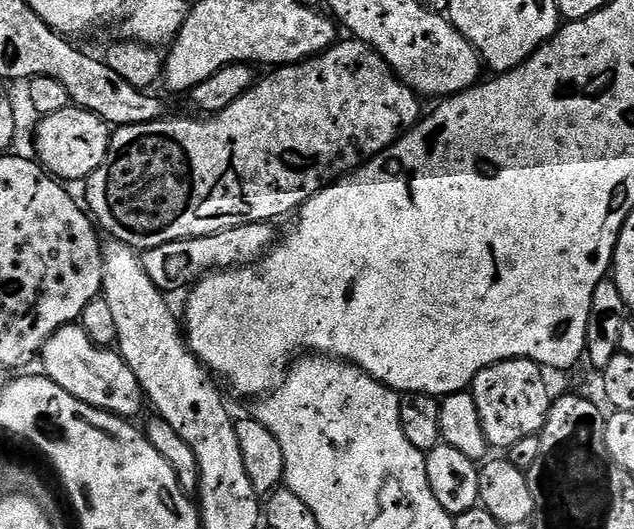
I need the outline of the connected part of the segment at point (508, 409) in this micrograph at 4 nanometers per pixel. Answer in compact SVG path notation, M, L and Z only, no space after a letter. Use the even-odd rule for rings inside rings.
M506 358L503 362L477 372L471 381L469 393L477 400L477 410L481 412L490 447L510 448L521 440L536 437L542 431L553 401L546 376L544 367L532 358Z

